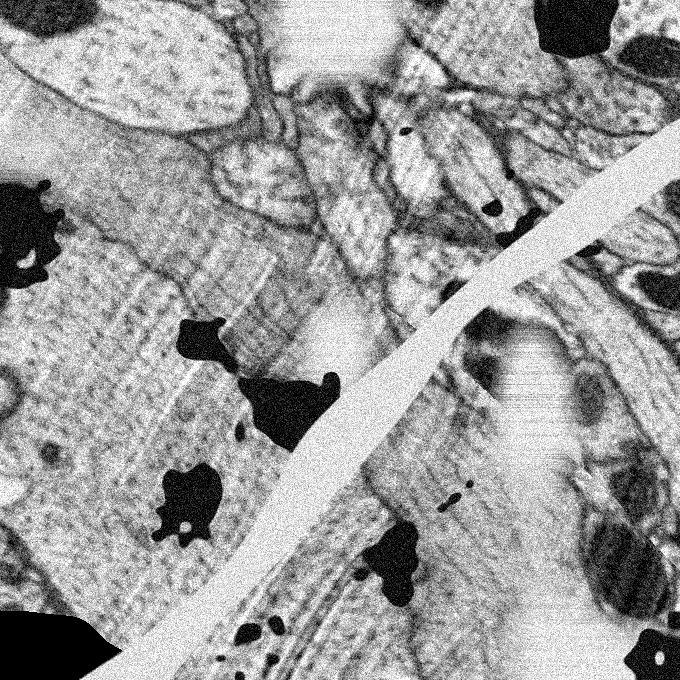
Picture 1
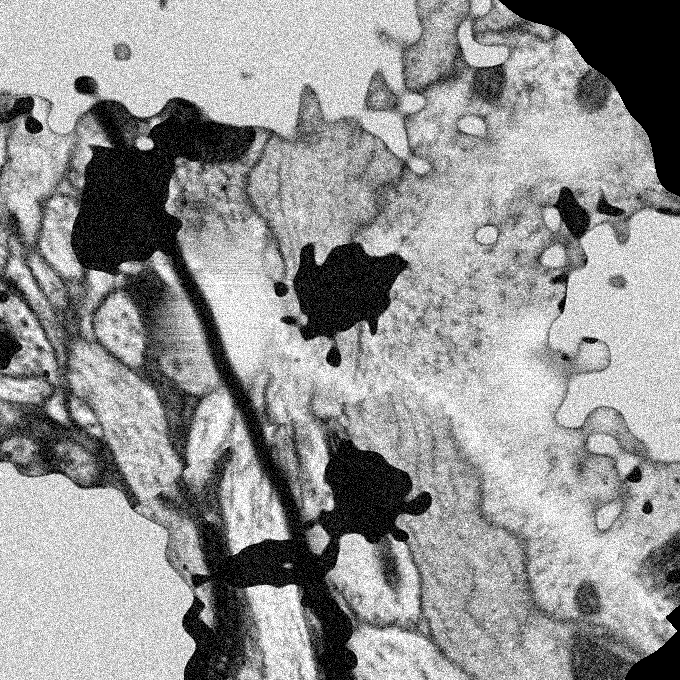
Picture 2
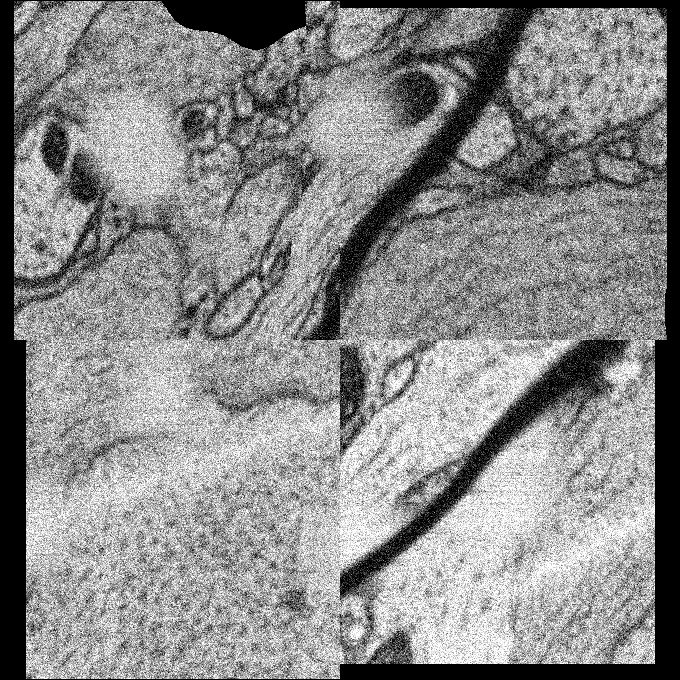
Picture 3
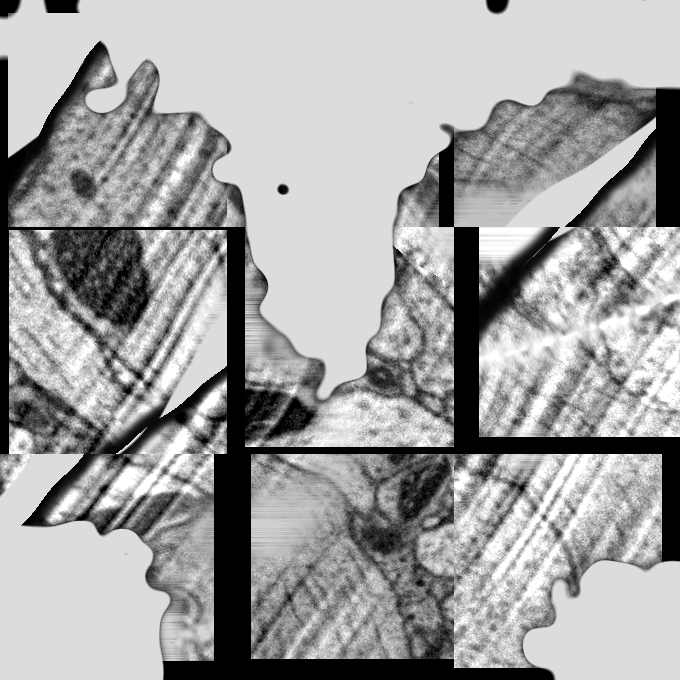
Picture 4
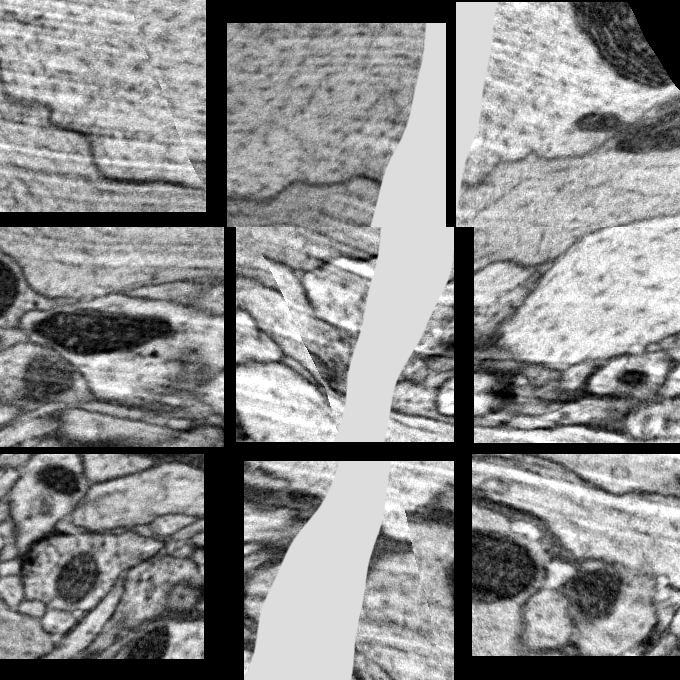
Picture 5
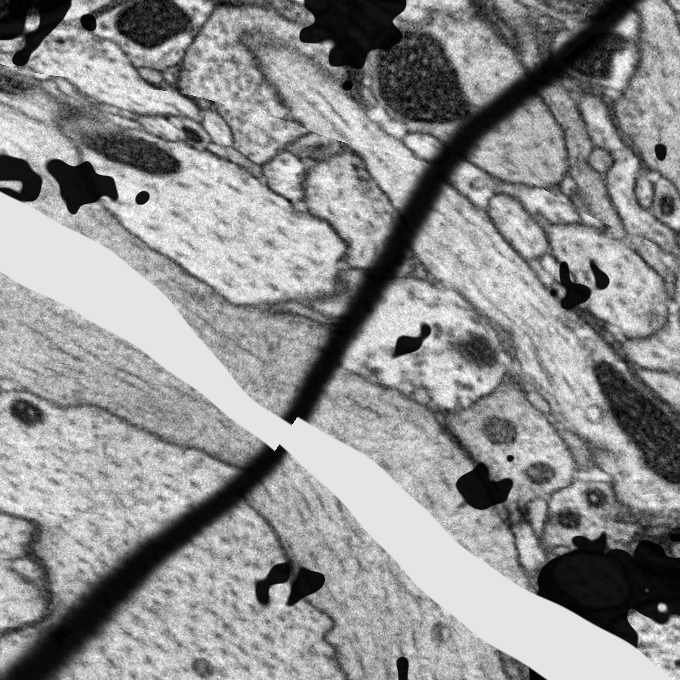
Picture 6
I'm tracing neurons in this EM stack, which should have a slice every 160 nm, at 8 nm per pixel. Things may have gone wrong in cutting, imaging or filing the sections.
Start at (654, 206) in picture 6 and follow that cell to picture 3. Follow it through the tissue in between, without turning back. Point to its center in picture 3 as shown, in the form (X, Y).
(188, 122)

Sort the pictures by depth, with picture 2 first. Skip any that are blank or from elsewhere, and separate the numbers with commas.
2, 5, 1, 4, 3, 6

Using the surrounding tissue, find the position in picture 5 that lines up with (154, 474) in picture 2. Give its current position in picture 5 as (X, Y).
(285, 524)

